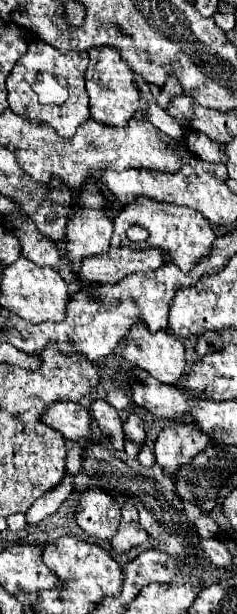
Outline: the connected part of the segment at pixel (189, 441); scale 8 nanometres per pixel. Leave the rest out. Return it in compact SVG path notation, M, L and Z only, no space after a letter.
M177 423L165 427L153 445L155 461L171 479L175 479L177 469L189 465L191 459L207 447L207 443L209 437L195 425Z

